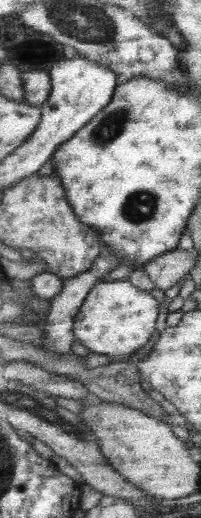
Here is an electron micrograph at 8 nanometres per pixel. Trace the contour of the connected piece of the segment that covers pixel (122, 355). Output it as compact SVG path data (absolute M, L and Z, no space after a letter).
M129 278L97 284L76 319L76 337L91 352L111 356L117 363L130 360L157 333L159 299Z

